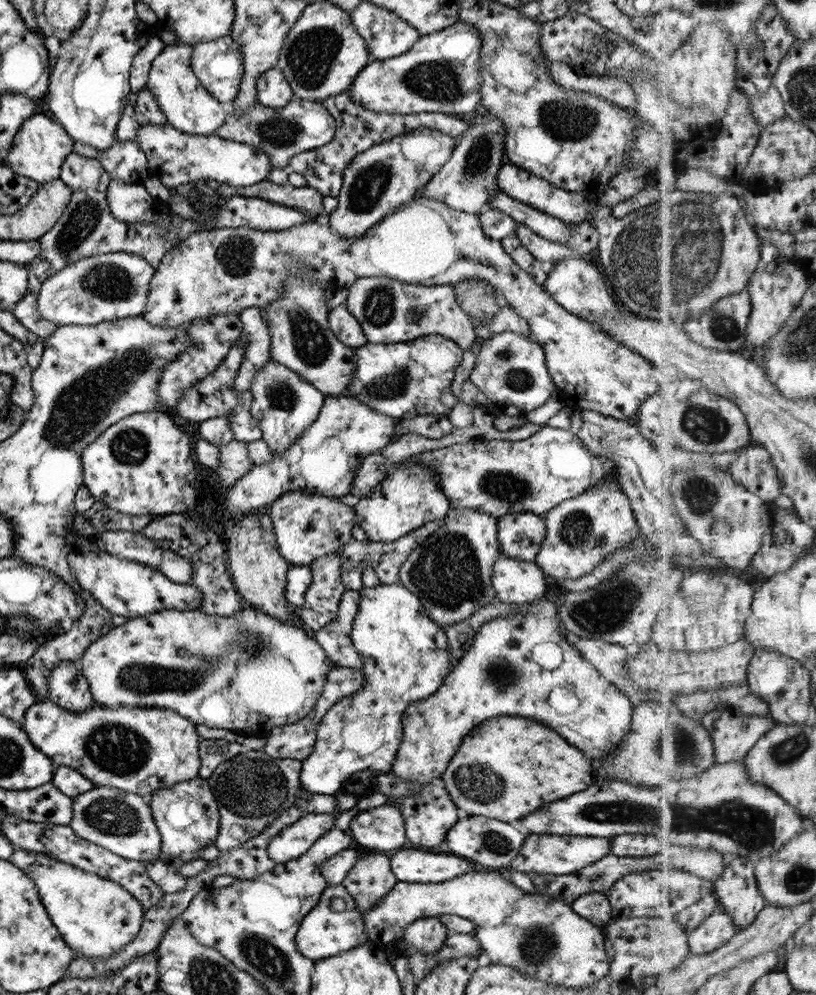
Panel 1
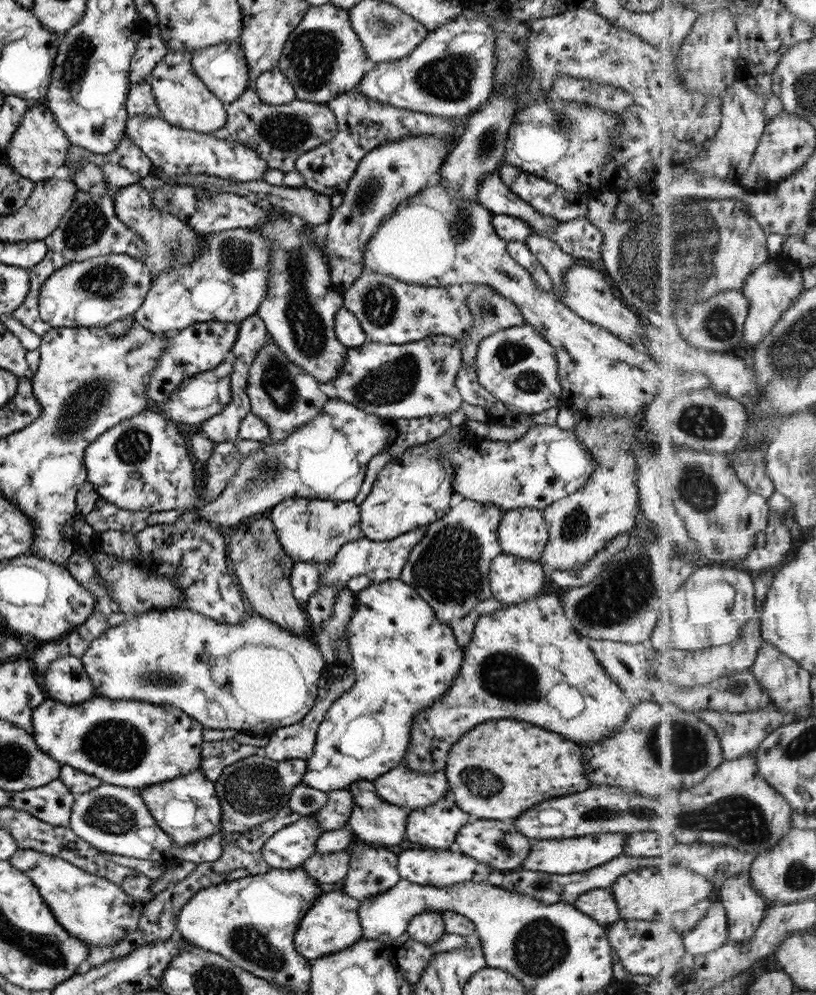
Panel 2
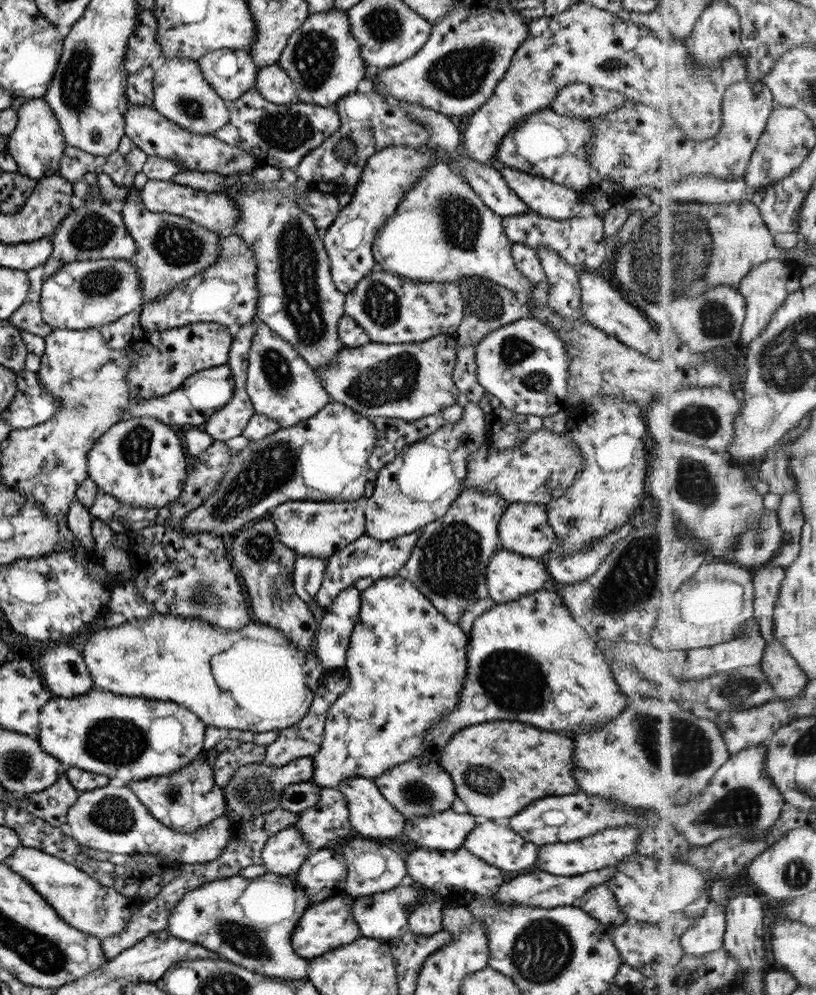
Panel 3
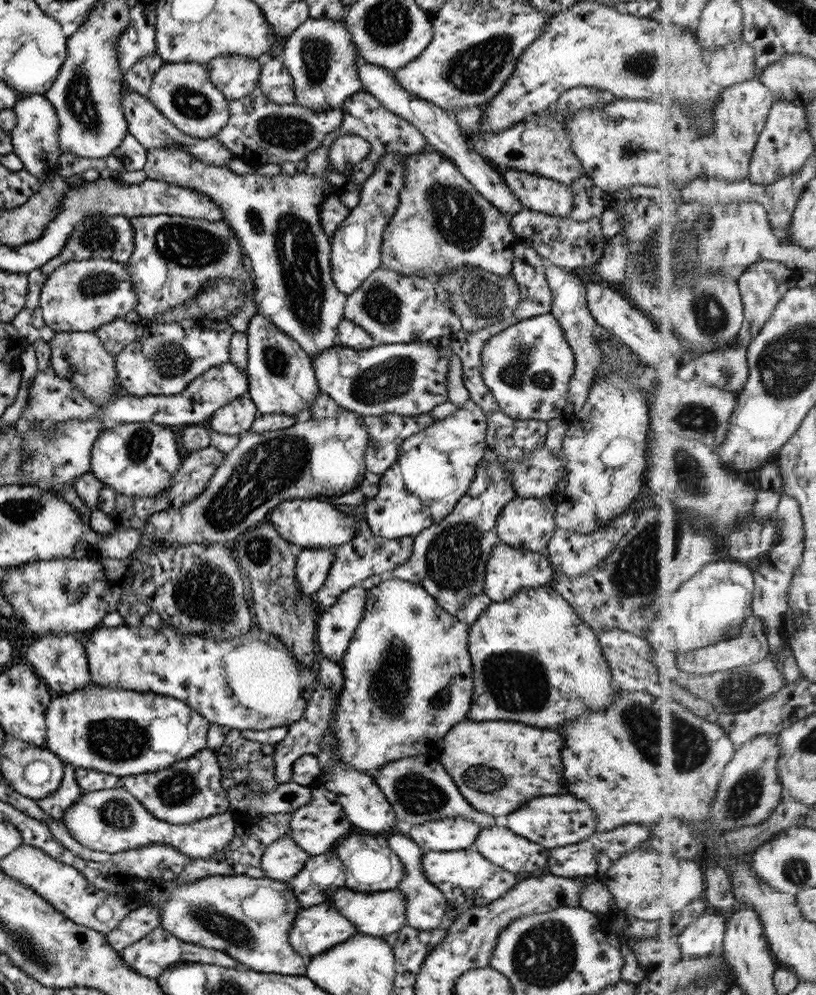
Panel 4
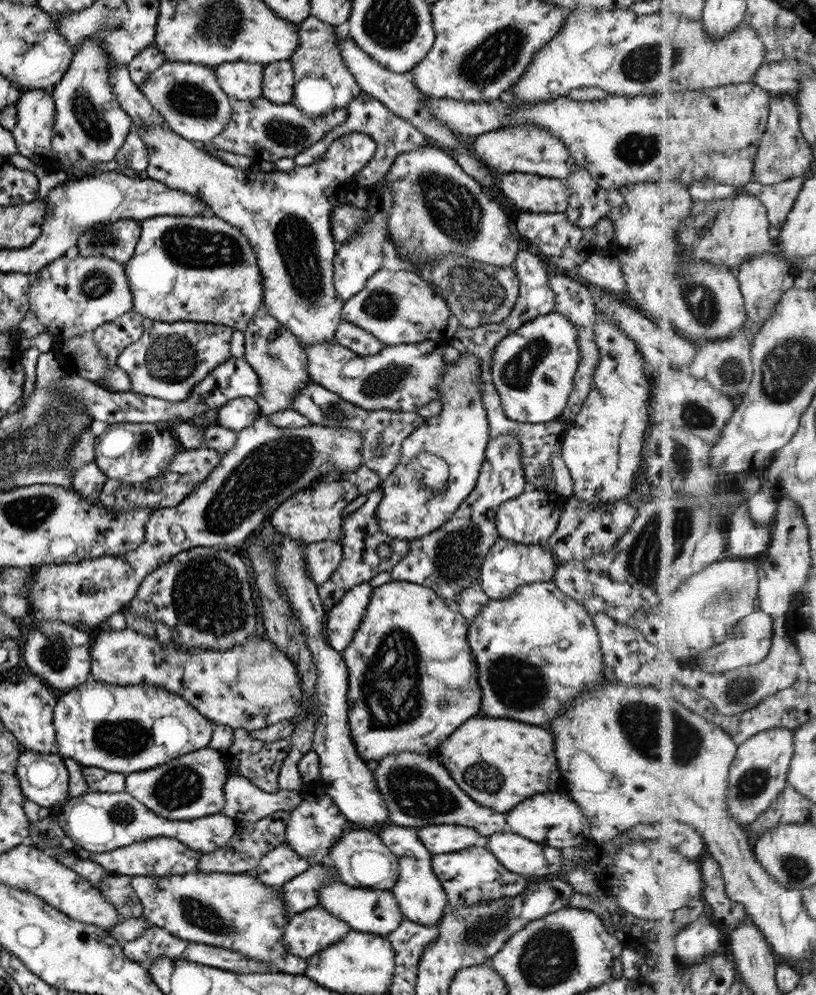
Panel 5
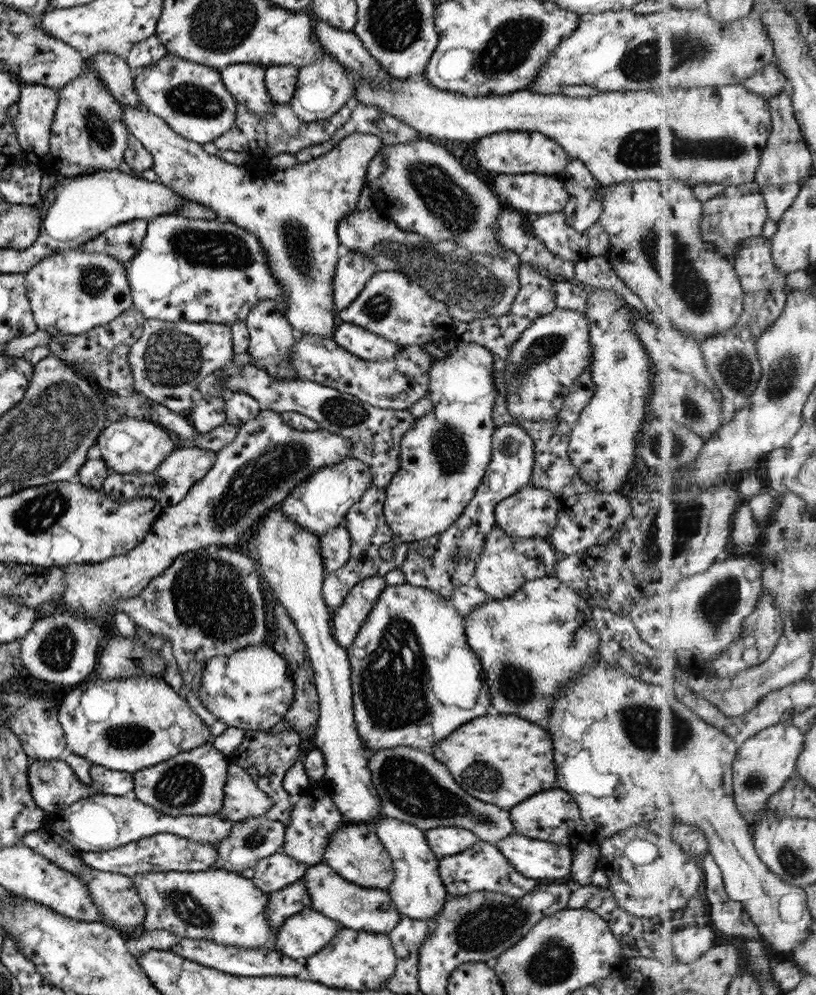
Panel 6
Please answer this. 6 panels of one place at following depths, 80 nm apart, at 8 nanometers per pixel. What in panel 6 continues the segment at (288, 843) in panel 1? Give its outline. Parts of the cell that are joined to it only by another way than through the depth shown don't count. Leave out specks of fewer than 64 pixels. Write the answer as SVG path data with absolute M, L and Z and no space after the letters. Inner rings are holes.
M277 850L257 861L251 880L253 886L269 894L303 877L306 867L306 864L297 862L283 851Z

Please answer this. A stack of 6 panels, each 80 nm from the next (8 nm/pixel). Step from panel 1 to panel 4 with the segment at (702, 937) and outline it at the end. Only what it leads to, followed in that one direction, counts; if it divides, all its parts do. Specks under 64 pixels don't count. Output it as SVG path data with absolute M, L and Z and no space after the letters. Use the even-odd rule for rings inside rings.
M708 906L705 914L687 926L676 938L683 956L699 958L711 953L723 953L728 919L715 907Z

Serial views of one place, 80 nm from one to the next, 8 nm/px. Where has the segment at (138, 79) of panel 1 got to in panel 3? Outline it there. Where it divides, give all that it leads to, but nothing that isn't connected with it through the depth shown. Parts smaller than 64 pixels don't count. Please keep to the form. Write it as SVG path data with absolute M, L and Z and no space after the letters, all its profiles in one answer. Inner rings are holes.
M136 4L136 23L129 35L124 56L123 68L128 75L139 72L162 55L156 39L156 21L153 10L143 10Z

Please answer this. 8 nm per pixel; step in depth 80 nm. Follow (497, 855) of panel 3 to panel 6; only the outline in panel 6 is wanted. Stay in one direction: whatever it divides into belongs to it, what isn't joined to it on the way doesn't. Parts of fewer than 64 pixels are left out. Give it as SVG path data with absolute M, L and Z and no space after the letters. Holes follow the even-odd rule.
M516 833L501 837L493 844L521 876L533 880L553 878L557 882L568 882L571 848Z

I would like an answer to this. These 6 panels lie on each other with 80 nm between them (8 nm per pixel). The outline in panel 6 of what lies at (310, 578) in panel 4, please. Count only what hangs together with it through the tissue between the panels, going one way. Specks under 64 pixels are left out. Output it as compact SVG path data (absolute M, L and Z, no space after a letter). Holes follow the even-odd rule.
M344 520L320 538L319 553L325 575L338 570L349 559L349 533Z

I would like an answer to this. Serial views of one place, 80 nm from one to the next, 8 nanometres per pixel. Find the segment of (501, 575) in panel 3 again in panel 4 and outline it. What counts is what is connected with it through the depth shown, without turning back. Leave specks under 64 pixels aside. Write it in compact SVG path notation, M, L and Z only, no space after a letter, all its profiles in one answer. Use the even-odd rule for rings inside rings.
M498 540L491 553L489 553L485 564L482 593L493 602L503 602L517 594L521 589L535 589L547 585L552 580L553 573L551 565L549 565L549 559L544 552L533 553L515 549Z

